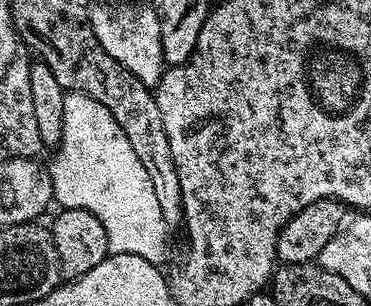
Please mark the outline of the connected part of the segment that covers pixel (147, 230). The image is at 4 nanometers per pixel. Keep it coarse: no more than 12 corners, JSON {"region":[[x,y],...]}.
{"region":[[64,96],[55,201],[95,215],[111,253],[158,258],[168,235],[113,114]]}

